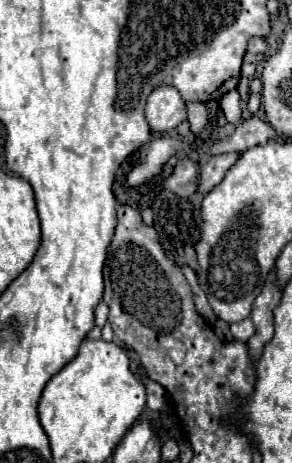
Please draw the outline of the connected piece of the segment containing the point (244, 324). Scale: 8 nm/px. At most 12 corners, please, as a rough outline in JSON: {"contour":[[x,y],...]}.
{"contour":[[250,318],[230,324],[234,340],[246,342],[254,334]]}

